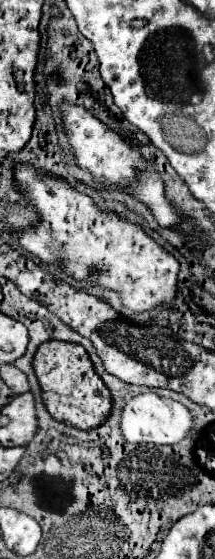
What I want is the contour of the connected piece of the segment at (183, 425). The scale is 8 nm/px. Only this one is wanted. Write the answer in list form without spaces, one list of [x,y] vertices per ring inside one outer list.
[[[157,393],[137,395],[127,401],[121,413],[121,431],[129,443],[153,443],[153,445],[173,445],[183,441],[193,427],[191,411],[169,397],[161,397]]]

